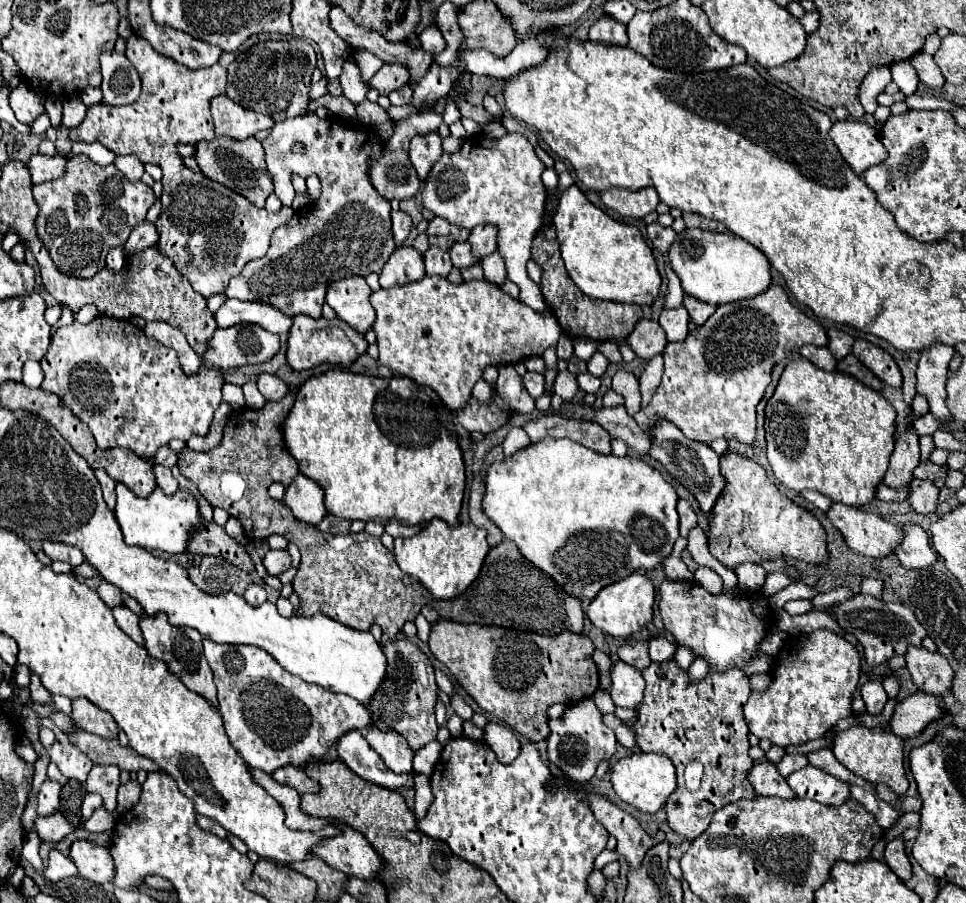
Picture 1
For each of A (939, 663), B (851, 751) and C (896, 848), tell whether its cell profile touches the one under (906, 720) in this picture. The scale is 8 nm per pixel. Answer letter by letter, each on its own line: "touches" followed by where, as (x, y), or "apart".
A: touches (929, 693)
B: touches (895, 733)
C: apart

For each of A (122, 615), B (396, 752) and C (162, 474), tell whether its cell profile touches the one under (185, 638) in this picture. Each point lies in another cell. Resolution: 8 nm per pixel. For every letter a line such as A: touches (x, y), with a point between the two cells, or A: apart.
A: touches (141, 630)
B: apart
C: apart

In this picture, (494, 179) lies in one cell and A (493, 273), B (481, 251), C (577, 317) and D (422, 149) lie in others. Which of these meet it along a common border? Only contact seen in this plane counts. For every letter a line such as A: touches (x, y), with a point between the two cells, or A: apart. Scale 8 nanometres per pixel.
A: touches (503, 262)
B: touches (492, 227)
C: touches (533, 239)
D: touches (431, 166)

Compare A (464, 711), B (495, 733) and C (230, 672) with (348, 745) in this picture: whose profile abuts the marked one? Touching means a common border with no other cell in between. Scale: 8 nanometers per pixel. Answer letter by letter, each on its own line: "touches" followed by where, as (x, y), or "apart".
A: apart
B: apart
C: touches (348, 732)

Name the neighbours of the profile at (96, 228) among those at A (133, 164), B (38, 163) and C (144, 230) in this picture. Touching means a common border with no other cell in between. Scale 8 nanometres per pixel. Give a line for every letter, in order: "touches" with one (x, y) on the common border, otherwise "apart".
A: touches (125, 176)
B: touches (56, 178)
C: touches (132, 230)

